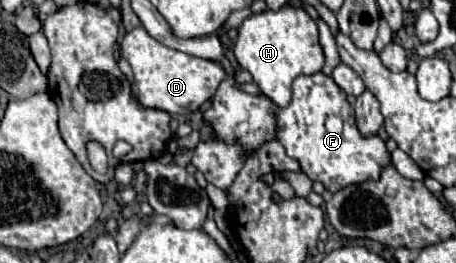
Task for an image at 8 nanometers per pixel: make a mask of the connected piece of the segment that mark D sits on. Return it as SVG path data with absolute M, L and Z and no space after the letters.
M136 27L134 31L124 35L122 41L122 57L130 63L134 71L134 81L138 87L138 101L144 107L164 109L174 117L182 117L190 111L196 111L206 99L210 99L218 85L228 77L224 67L218 61L200 59L176 49L170 49L150 37L144 27Z

